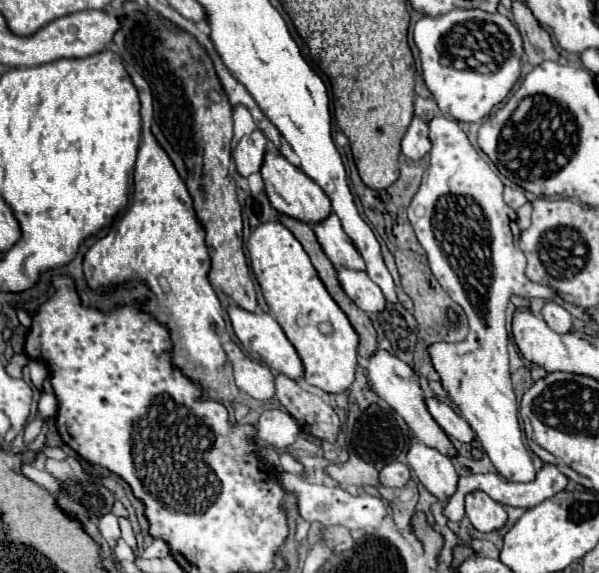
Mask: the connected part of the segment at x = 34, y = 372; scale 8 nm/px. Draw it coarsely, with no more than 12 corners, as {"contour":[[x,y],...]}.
{"contour":[[30,360],[32,384],[40,388],[48,378],[44,362]]}

